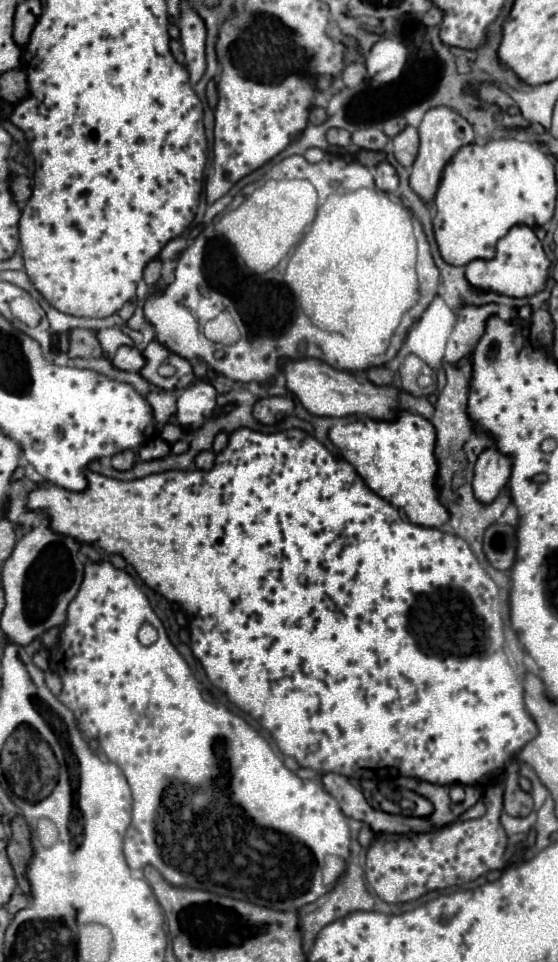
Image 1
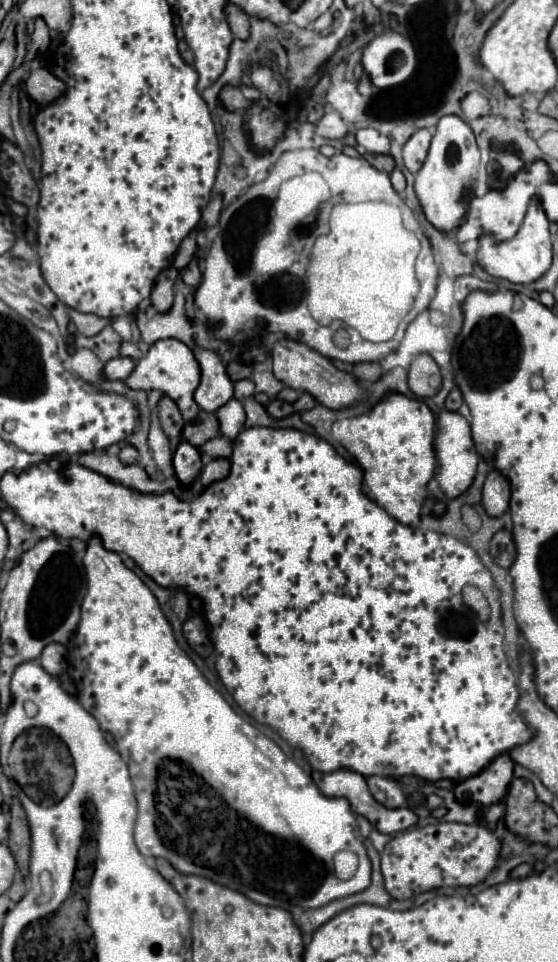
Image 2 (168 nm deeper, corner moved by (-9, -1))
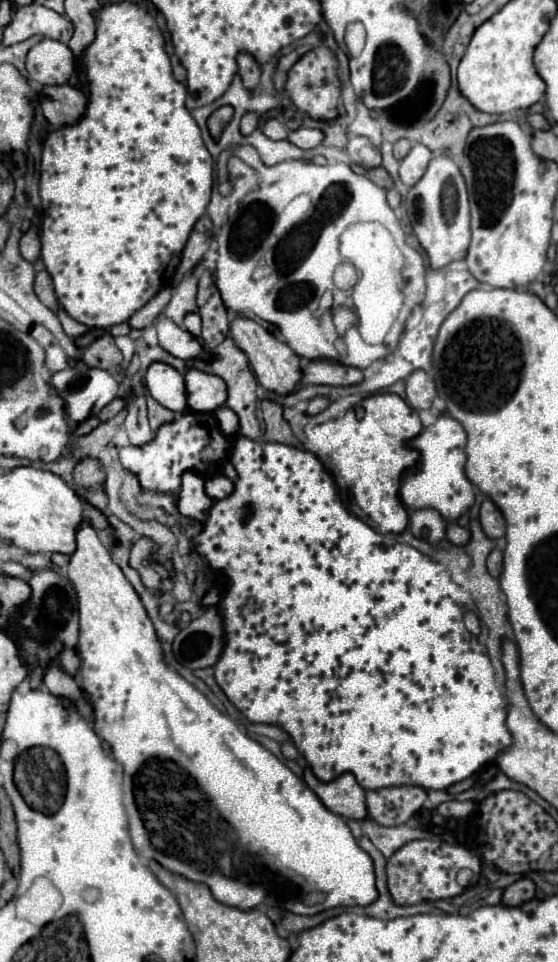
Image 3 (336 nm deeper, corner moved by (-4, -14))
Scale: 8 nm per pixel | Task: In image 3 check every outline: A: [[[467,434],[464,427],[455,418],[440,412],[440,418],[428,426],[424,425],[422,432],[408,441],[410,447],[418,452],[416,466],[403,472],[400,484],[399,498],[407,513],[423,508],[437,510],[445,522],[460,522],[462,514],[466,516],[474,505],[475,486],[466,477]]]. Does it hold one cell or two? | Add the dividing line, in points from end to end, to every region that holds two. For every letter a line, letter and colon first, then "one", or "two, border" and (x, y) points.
A: one

